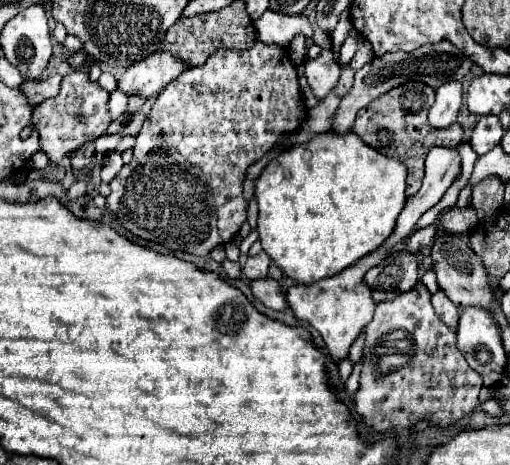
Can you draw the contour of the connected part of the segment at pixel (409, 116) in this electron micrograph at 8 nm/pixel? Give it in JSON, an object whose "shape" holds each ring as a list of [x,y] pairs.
{"shape":[[[410,81],[400,87],[390,89],[376,101],[372,101],[366,109],[360,109],[356,115],[352,131],[372,149],[384,153],[386,157],[394,157],[408,167],[408,187],[406,195],[416,195],[422,179],[424,179],[424,159],[434,145],[442,147],[456,147],[464,141],[464,127],[454,123],[448,129],[434,129],[428,125],[428,109],[434,101],[434,89],[420,81]]]}

